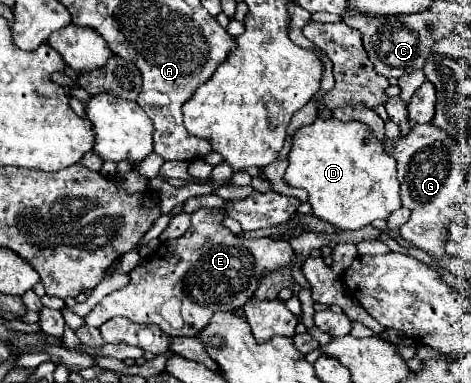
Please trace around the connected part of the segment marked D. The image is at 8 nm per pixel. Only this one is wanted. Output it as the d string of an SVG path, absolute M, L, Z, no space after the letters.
M317 118L313 124L299 128L293 134L285 182L305 188L313 214L341 230L361 230L373 220L387 220L401 208L397 162L387 156L383 142L363 122Z

